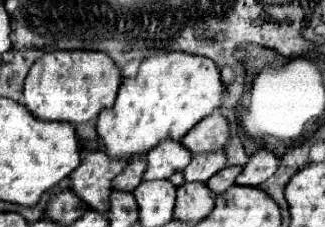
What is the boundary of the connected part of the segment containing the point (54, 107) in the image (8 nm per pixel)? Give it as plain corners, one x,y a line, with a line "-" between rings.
47,52
29,70
23,88
23,106
43,122
81,124
97,118
105,108
111,108
121,74
105,52

